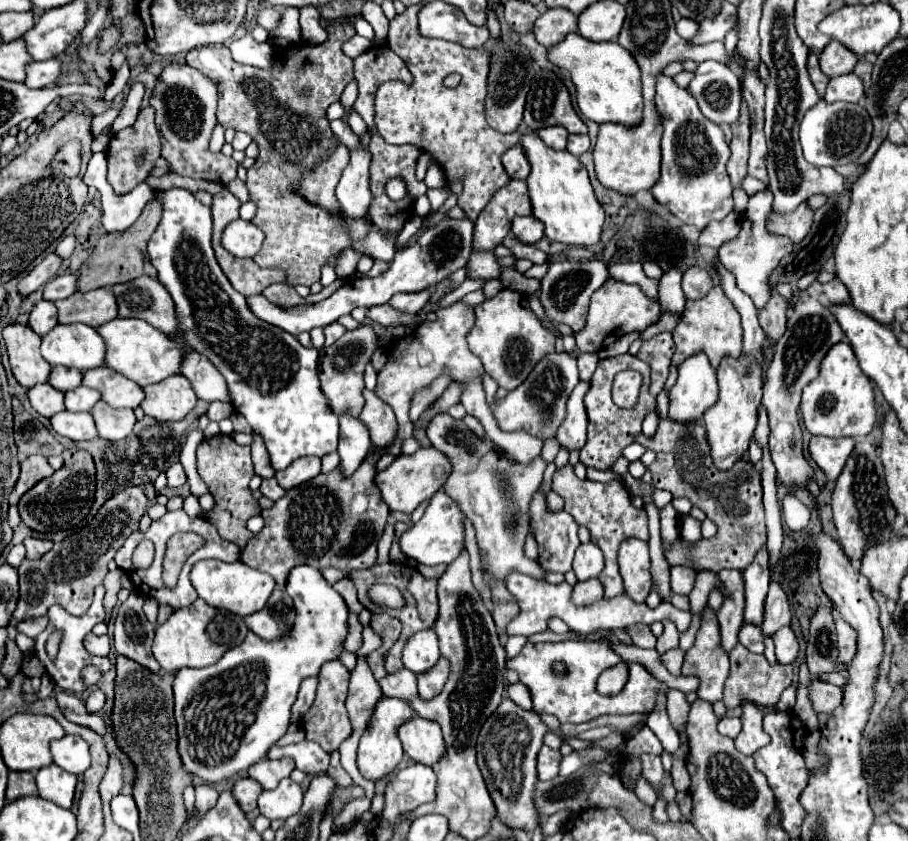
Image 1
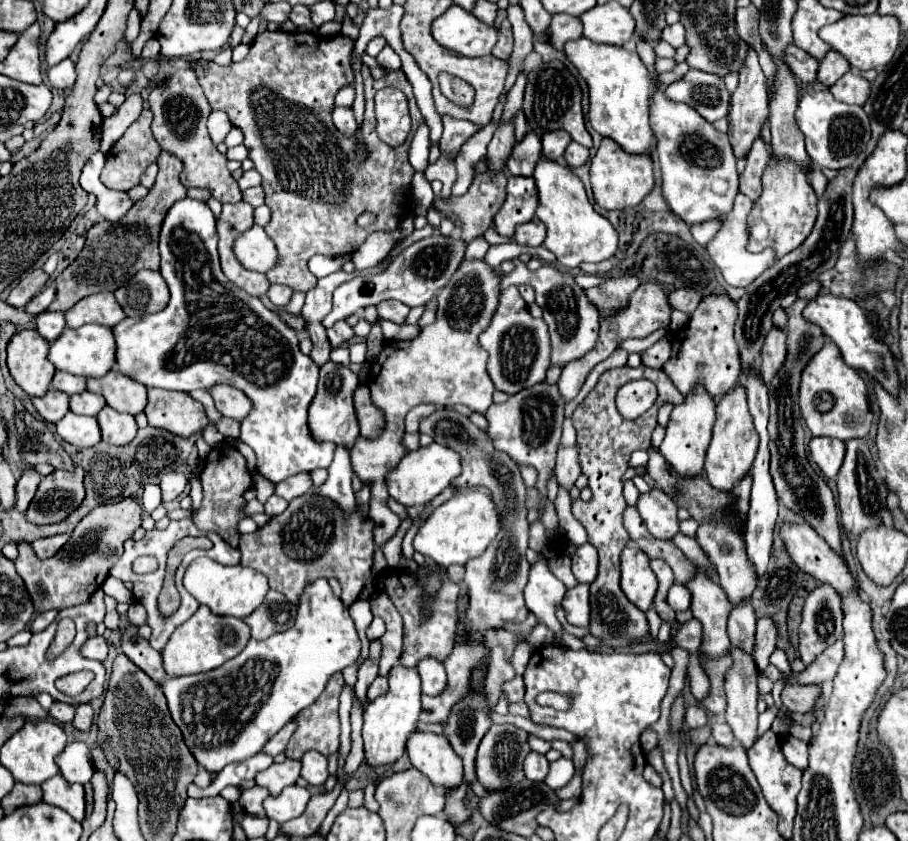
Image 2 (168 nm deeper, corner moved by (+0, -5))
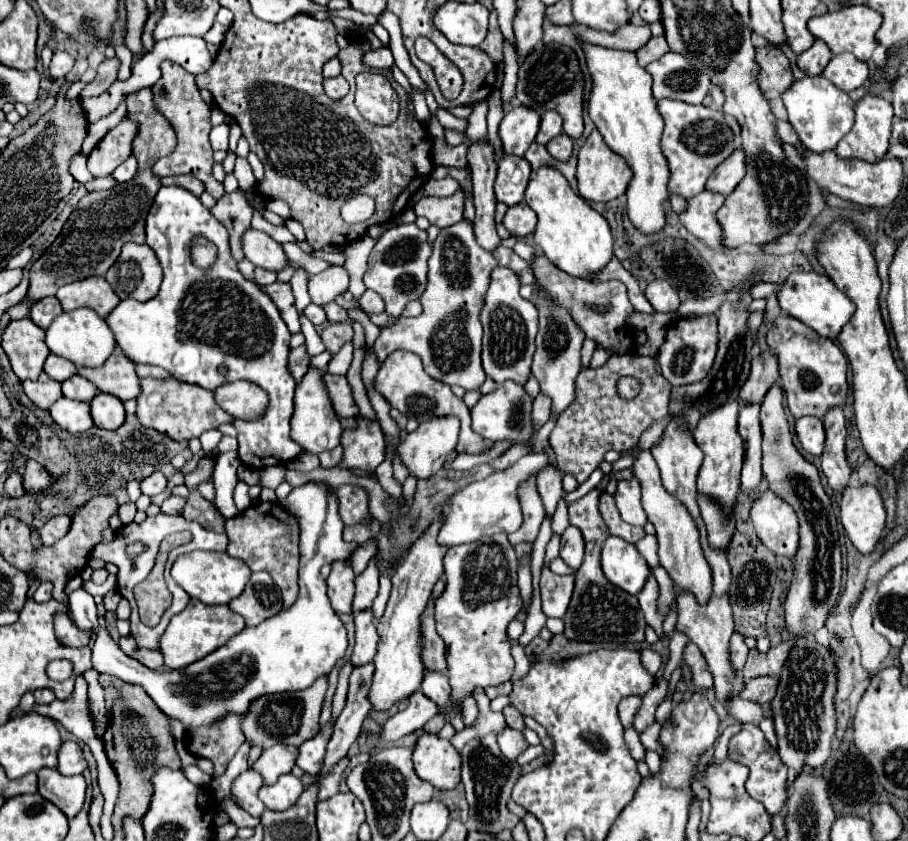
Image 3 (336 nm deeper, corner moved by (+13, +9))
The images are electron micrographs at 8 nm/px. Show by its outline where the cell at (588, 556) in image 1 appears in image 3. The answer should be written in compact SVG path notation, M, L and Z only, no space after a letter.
M569 525L567 529L565 529L565 533L561 535L561 559L569 565L569 567L573 567L573 569L577 569L579 565L581 565L581 561L583 561L583 537L581 537L581 531L577 529L577 527L573 527L573 525Z

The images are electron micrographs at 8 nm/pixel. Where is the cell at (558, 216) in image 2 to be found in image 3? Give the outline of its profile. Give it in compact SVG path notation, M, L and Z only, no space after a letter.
M551 167L535 171L525 191L525 201L539 217L533 237L537 247L561 271L573 277L591 279L613 259L613 235L607 219L593 211L583 197L575 195L559 171Z

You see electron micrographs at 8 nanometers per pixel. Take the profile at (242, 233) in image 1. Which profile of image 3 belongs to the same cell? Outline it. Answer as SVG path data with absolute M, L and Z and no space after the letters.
M249 229L243 235L243 253L255 267L267 271L279 273L289 265L289 257L285 255L283 247L277 241L273 241L267 233L257 229Z

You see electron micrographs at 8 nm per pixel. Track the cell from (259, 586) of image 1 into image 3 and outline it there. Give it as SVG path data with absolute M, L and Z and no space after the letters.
M191 551L191 553L177 557L177 561L173 563L171 575L175 583L189 593L189 597L199 599L207 605L221 605L221 603L229 603L243 591L245 583L251 577L251 569L241 559L235 559L227 553Z

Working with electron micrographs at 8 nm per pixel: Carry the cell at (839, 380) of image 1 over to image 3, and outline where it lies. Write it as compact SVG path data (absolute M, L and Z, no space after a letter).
M779 315L767 333L767 345L777 355L779 375L787 395L787 407L795 419L805 415L823 417L831 407L845 405L847 359L835 341L817 335L795 317Z

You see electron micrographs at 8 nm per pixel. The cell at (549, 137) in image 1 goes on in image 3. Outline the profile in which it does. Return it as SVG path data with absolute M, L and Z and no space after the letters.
M547 111L543 117L541 117L541 129L537 133L537 143L541 145L547 145L553 137L561 135L563 133L563 119L559 113L555 111Z

